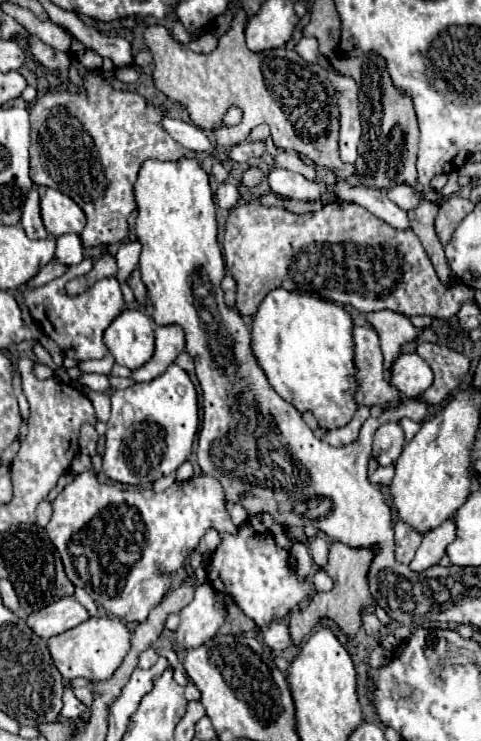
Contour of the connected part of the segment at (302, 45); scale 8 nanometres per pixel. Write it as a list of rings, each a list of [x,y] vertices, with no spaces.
[[[301,38],[301,42],[295,48],[299,52],[299,56],[303,56],[307,62],[311,60],[319,60],[319,48],[317,48],[317,40],[315,38]]]

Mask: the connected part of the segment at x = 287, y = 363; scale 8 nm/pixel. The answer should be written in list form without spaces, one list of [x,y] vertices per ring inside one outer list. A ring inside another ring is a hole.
[[[275,288],[269,292],[259,306],[259,312],[253,316],[253,352],[265,370],[269,384],[275,392],[293,404],[299,412],[311,412],[321,428],[333,430],[347,426],[359,404],[355,402],[355,394],[359,388],[357,366],[355,366],[355,342],[353,342],[353,320],[351,314],[329,300],[321,300],[311,294],[289,292],[285,288]]]

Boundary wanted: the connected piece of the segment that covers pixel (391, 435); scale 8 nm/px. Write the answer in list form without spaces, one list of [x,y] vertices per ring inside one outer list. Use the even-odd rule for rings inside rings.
[[[387,422],[375,432],[373,458],[381,466],[393,466],[405,448],[405,436],[399,422]]]

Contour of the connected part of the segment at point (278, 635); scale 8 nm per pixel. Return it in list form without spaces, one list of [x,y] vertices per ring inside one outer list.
[[[273,622],[273,624],[269,624],[267,628],[263,628],[263,642],[265,642],[275,654],[281,654],[281,652],[291,644],[287,624],[285,624],[285,622]]]

